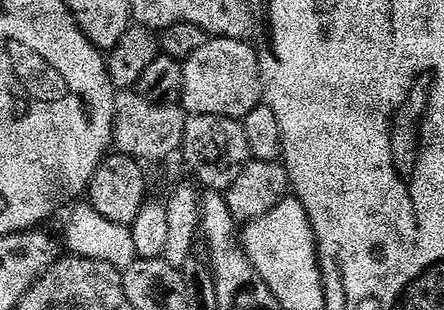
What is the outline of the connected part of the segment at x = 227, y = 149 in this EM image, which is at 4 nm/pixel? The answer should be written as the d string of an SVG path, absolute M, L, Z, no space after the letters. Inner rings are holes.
M189 116L185 122L184 156L202 189L214 188L218 194L224 193L243 174L251 159L244 123L229 116Z

